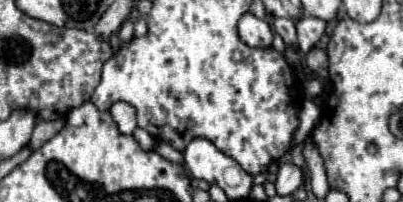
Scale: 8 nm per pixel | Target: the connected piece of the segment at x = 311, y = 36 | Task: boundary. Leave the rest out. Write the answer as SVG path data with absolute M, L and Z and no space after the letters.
M303 16L295 22L297 28L297 42L299 42L299 50L301 54L307 54L313 46L317 46L319 38L325 32L325 20L313 18L313 16Z

